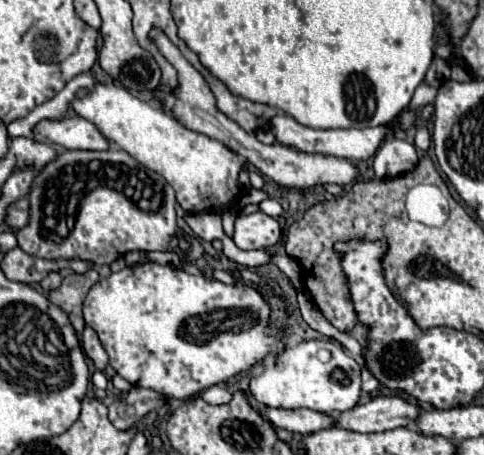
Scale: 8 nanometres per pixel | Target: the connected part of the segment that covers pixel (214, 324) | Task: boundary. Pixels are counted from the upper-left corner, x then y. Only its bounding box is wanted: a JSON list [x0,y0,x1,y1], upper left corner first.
[83,262,283,400]

